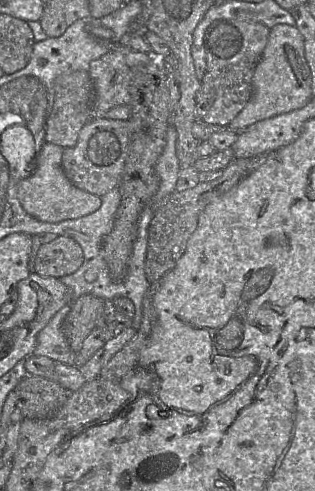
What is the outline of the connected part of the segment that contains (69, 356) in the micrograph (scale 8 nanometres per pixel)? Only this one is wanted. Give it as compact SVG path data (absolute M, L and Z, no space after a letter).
M67 305L57 312L55 318L49 326L39 332L40 337L38 349L35 347L32 355L46 356L55 362L61 362L66 365L74 365L77 357L62 332L62 324L70 312L70 305Z

